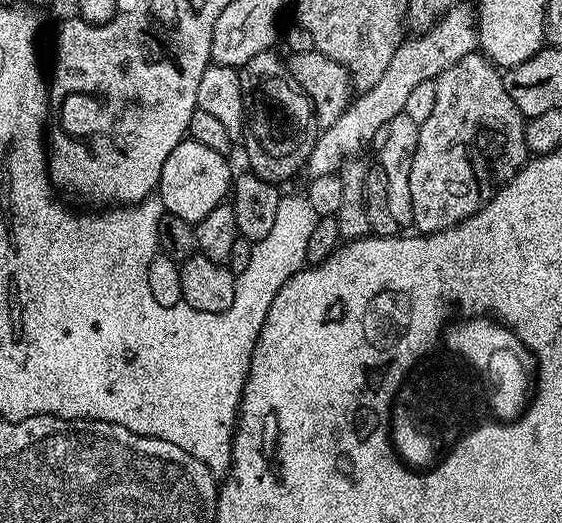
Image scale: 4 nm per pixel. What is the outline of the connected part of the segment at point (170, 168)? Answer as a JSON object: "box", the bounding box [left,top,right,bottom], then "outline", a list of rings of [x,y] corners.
{"box":[157,139,233,223],"outline":[[[184,139],[177,147],[173,147],[169,159],[165,159],[165,167],[161,167],[157,190],[164,210],[194,223],[205,219],[213,207],[224,204],[233,184],[233,172],[231,173],[231,165],[227,160],[224,154],[190,139]]]}

